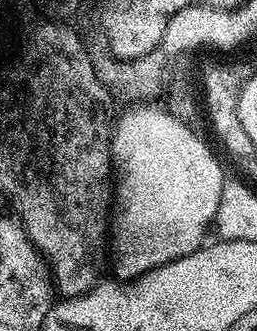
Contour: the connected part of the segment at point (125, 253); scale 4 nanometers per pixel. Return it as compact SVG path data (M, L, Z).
M140 102L137 108L128 108L120 117L115 117L112 128L112 167L114 169L114 203L110 209L110 223L106 237L107 247L110 249L110 268L117 281L131 282L145 276L150 270L154 270L163 264L169 264L171 260L177 260L183 256L194 254L205 243L204 235L210 232L216 219L218 210L218 198L222 198L222 186L226 179L226 173L220 169L220 160L212 153L212 148L196 132L191 132L189 125L179 120L174 114L168 112L164 106L155 108L152 102Z

